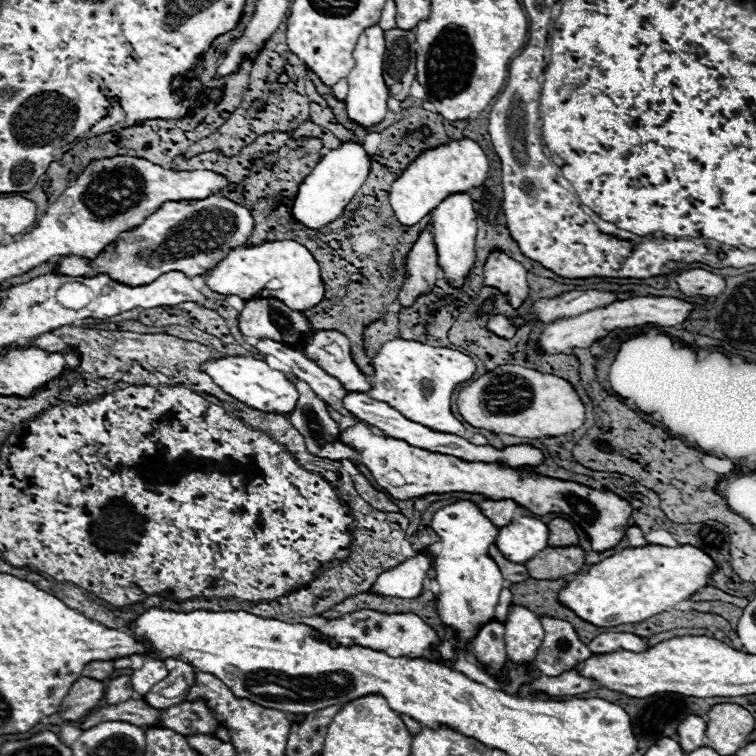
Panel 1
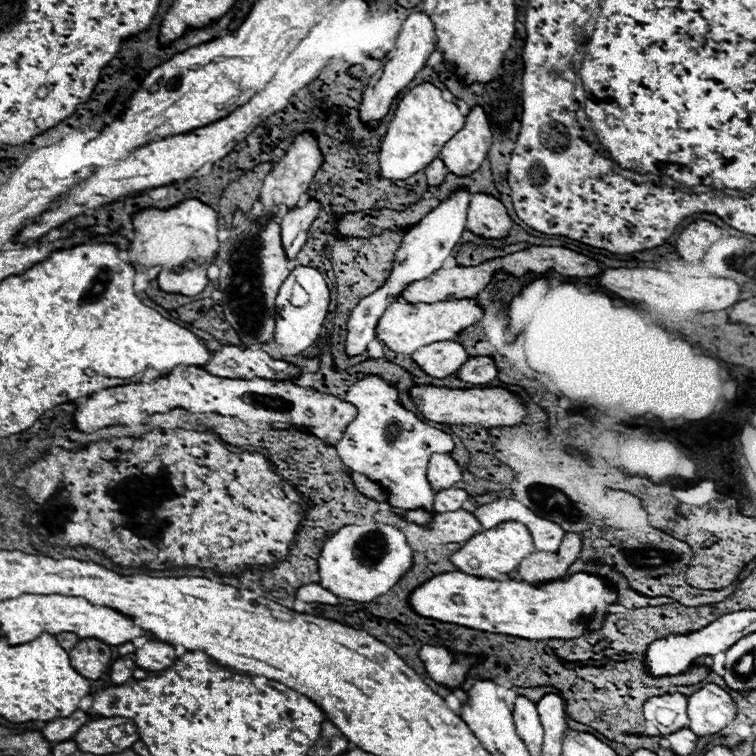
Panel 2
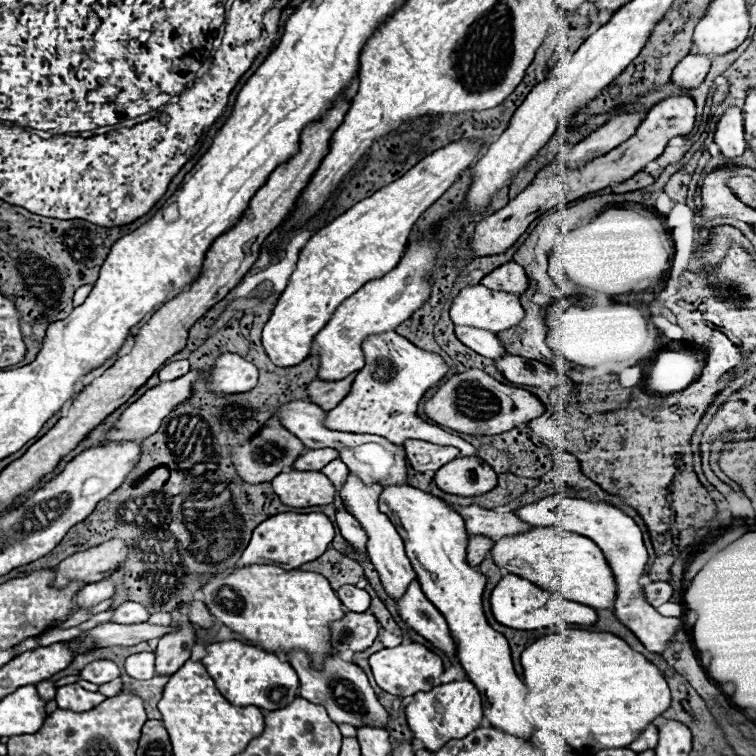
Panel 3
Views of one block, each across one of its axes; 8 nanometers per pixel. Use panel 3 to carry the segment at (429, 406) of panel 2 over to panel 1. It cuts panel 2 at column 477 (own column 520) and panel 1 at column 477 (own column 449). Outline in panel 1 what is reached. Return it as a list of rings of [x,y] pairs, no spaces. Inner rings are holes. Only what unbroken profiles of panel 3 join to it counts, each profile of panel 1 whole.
[[[512,364],[498,366],[472,380],[458,392],[456,406],[468,424],[520,438],[570,434],[586,420],[586,406],[568,380]]]

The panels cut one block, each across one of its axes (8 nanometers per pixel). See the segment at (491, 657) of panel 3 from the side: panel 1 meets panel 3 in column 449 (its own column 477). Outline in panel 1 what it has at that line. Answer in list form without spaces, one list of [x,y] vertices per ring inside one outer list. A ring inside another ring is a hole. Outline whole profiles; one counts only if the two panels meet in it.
[[[458,500],[434,514],[432,530],[440,536],[442,546],[434,560],[436,582],[440,586],[436,608],[444,626],[450,624],[462,632],[464,640],[460,640],[458,646],[464,650],[468,640],[476,634],[476,628],[494,618],[494,608],[498,604],[500,590],[504,588],[502,572],[488,554],[488,548],[496,542],[500,528],[494,526],[474,502]]]

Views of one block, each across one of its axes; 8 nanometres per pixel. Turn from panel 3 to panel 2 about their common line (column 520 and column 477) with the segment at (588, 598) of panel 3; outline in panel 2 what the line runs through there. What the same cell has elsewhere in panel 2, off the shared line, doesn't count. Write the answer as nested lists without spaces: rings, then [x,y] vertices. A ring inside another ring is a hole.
[[[502,522],[496,528],[472,536],[458,552],[450,556],[450,560],[464,574],[472,574],[486,580],[498,580],[500,576],[516,570],[522,558],[526,558],[532,552],[534,552],[534,544],[528,528],[520,522]]]

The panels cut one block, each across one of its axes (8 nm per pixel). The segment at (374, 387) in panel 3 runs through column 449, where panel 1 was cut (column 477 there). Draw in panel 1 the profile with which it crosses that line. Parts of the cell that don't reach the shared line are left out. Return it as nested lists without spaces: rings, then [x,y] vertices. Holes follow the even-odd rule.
[[[396,338],[386,342],[372,362],[374,362],[374,376],[372,376],[374,388],[368,392],[370,398],[390,404],[392,408],[400,410],[400,414],[406,416],[408,420],[424,424],[432,430],[458,434],[476,446],[488,444],[488,440],[482,434],[468,432],[466,426],[452,414],[452,396],[456,386],[468,382],[476,372],[476,364],[470,356],[452,348],[436,348],[416,340]]]

